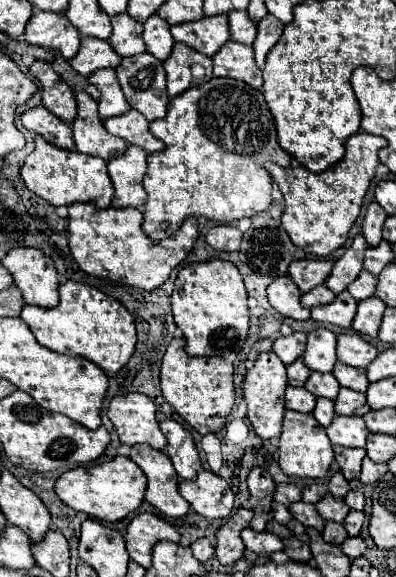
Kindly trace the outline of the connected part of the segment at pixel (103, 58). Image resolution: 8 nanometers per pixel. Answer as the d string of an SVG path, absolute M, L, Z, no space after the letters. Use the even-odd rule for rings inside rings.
M83 37L79 53L69 61L71 67L81 73L83 77L89 77L95 69L103 67L117 67L121 57L111 49L111 45L97 37Z

